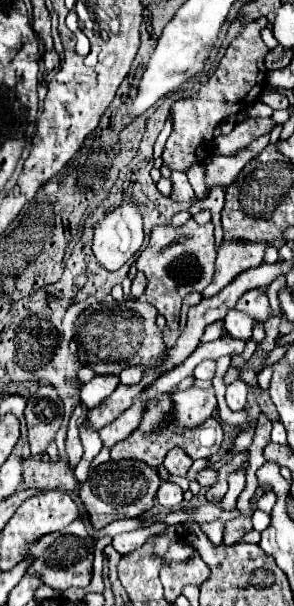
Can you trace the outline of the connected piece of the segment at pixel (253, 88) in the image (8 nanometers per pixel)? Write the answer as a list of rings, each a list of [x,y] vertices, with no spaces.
[[[258,18],[254,22],[248,22],[240,36],[228,46],[226,54],[218,62],[216,72],[208,78],[204,86],[196,92],[196,100],[182,98],[172,104],[172,116],[174,116],[174,130],[166,142],[164,148],[164,164],[168,164],[172,170],[186,172],[194,162],[202,162],[212,152],[214,142],[214,128],[226,120],[230,114],[246,112],[262,94],[266,88],[266,68],[264,68],[264,56],[268,54],[268,48],[264,46],[260,38],[260,30],[268,24],[266,18]]]

